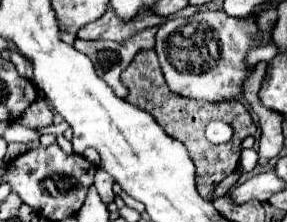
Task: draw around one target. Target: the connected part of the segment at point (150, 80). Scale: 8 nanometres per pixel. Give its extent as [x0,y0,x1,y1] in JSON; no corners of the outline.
[121,49,257,201]

